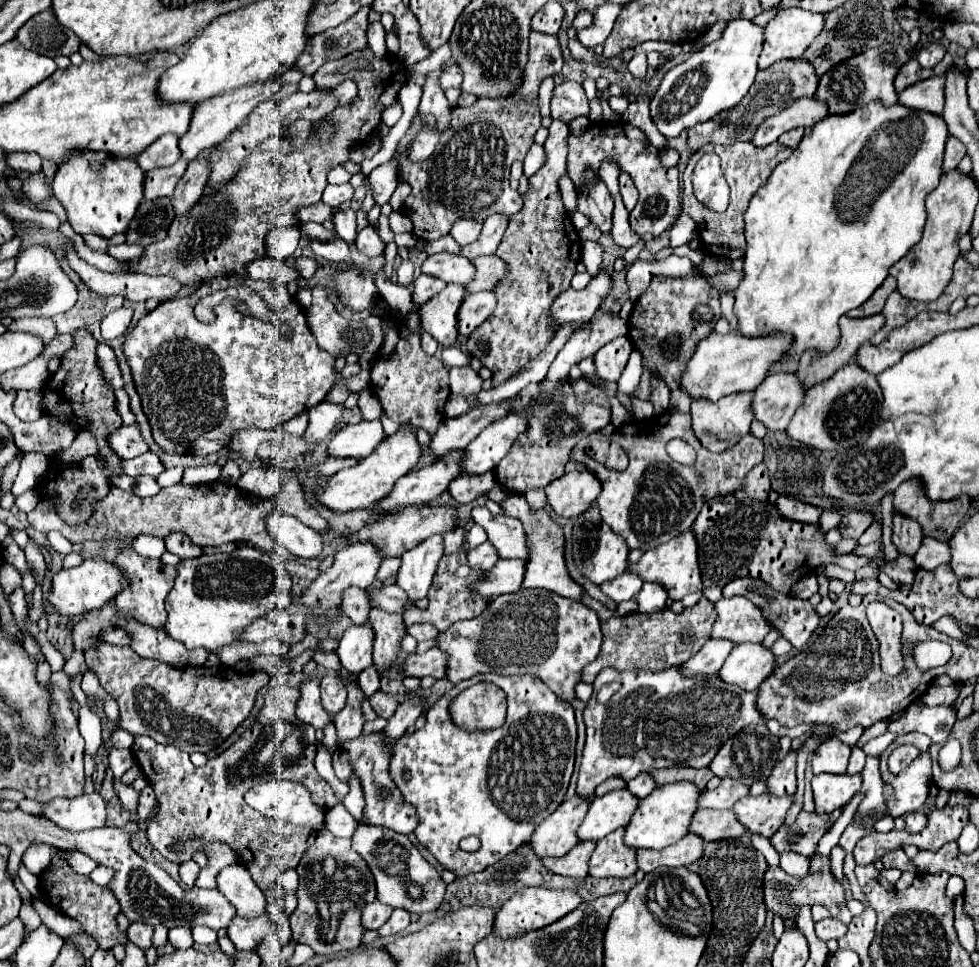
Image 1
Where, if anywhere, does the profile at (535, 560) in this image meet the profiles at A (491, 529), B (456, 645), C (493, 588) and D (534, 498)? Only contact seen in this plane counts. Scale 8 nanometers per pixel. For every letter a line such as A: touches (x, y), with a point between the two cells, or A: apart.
A: touches (523, 531)
B: touches (551, 592)
C: touches (523, 573)
D: touches (529, 507)

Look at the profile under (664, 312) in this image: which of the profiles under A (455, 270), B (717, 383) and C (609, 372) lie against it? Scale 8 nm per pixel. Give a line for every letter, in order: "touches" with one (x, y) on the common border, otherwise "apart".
A: apart
B: touches (691, 356)
C: touches (631, 342)

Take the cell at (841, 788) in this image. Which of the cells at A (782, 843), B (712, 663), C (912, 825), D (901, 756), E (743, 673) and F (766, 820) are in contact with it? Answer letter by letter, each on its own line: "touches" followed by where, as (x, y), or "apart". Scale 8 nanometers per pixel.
A: touches (821, 814)
B: apart
C: apart
D: apart
E: apart
F: apart

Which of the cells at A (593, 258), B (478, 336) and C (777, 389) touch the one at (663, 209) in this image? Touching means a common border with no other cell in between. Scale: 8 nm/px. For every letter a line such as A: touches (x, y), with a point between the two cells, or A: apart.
A: apart
B: touches (566, 155)
C: apart

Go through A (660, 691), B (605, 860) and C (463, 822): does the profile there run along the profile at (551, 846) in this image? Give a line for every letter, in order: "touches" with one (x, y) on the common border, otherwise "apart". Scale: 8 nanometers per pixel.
A: touches (583, 797)
B: apart
C: touches (543, 820)

